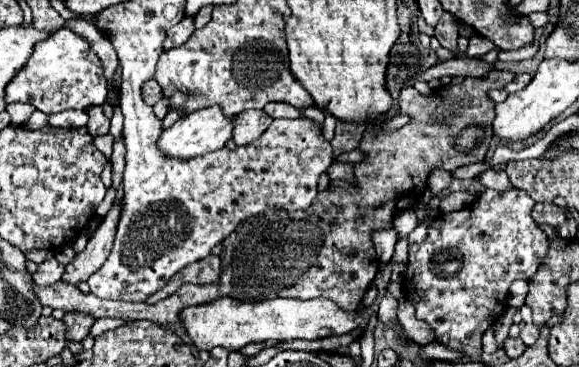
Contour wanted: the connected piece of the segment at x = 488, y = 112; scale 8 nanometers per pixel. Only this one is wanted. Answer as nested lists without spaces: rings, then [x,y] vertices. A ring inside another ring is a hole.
[[[491,69],[483,79],[473,79],[465,77],[463,83],[459,85],[443,85],[429,95],[421,95],[415,87],[403,87],[399,93],[399,111],[403,115],[409,115],[409,123],[397,131],[381,131],[379,125],[369,123],[365,129],[365,135],[359,143],[359,151],[363,151],[363,161],[353,163],[357,169],[357,179],[365,179],[359,185],[351,185],[349,181],[345,185],[329,185],[325,191],[321,191],[315,197],[315,203],[305,209],[305,211],[267,211],[263,215],[251,217],[245,223],[241,223],[225,241],[223,241],[223,253],[221,253],[221,281],[219,285],[183,285],[179,287],[171,297],[149,305],[149,303],[127,303],[127,301],[107,301],[99,299],[95,295],[85,295],[77,287],[67,285],[63,281],[57,281],[51,287],[35,287],[37,297],[43,305],[51,309],[61,309],[65,313],[79,311],[79,313],[89,313],[91,317],[117,317],[125,321],[151,321],[157,325],[171,325],[177,323],[177,315],[181,309],[213,301],[217,297],[229,295],[241,301],[259,301],[267,297],[295,297],[295,299],[313,299],[315,297],[325,297],[337,303],[339,307],[345,307],[345,311],[355,311],[361,305],[361,299],[369,285],[373,283],[377,271],[379,271],[379,259],[373,247],[373,231],[381,229],[391,229],[393,219],[401,213],[413,207],[415,203],[421,201],[423,193],[429,187],[429,175],[435,169],[445,169],[445,171],[455,171],[457,167],[469,165],[469,163],[479,163],[485,159],[485,153],[491,143],[491,123],[495,115],[495,103],[489,99],[491,89],[501,89],[507,83],[515,79],[513,71],[499,71]],[[479,125],[483,127],[483,139],[475,141],[475,147],[469,149],[467,153],[459,153],[455,147],[455,137],[459,137],[459,131],[465,127]]]

